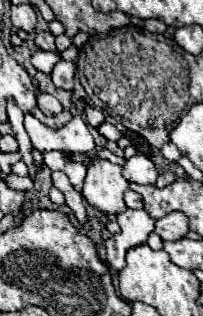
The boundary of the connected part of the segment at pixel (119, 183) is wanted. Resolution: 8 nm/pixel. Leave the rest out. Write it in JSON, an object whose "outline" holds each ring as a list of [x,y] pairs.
{"outline":[[[94,160],[88,168],[82,196],[86,202],[104,216],[116,216],[126,210],[124,192],[128,182],[122,176],[122,168],[108,160]]]}

